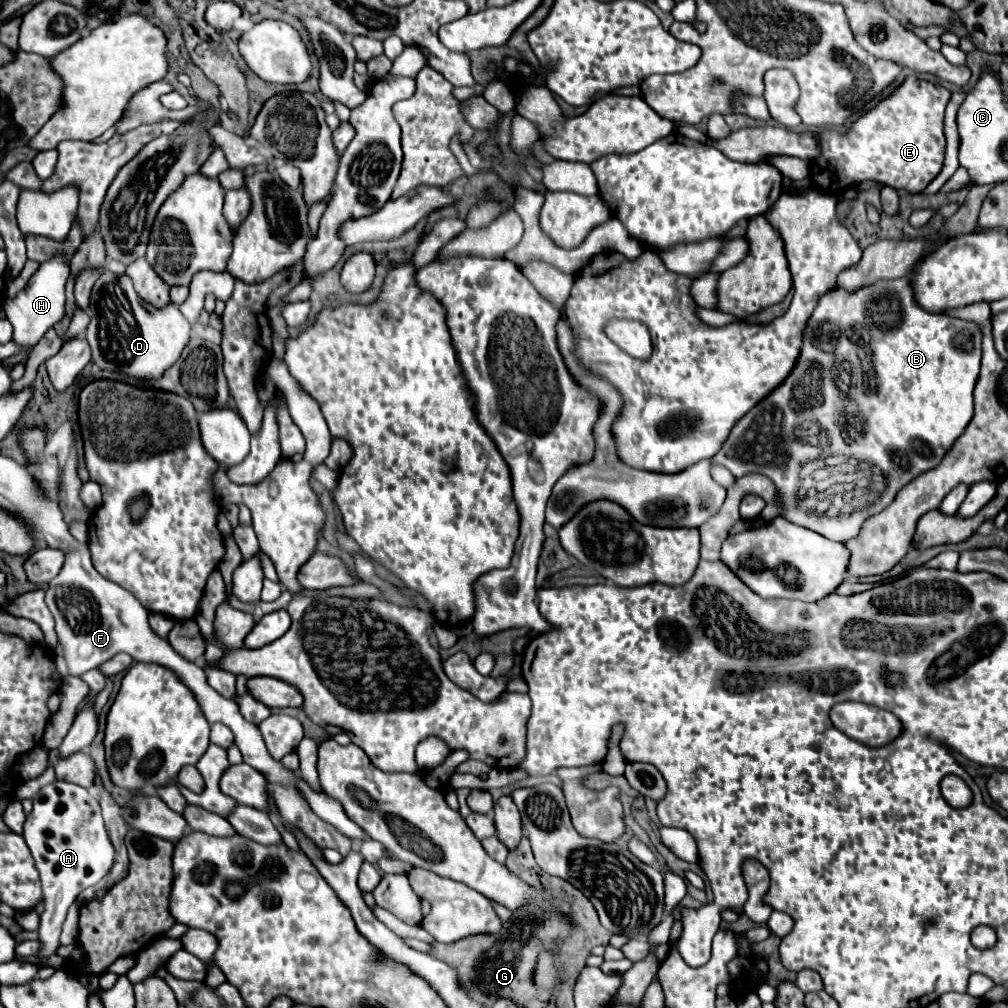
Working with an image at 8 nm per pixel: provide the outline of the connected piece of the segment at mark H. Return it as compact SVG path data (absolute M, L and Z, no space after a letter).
M54 257L46 263L40 265L38 273L32 275L32 279L28 281L28 285L14 297L14 299L6 299L2 303L2 309L6 313L6 319L12 323L14 333L12 333L12 341L20 347L28 347L32 349L42 335L64 317L64 285L66 279L70 277L70 267L62 257Z

